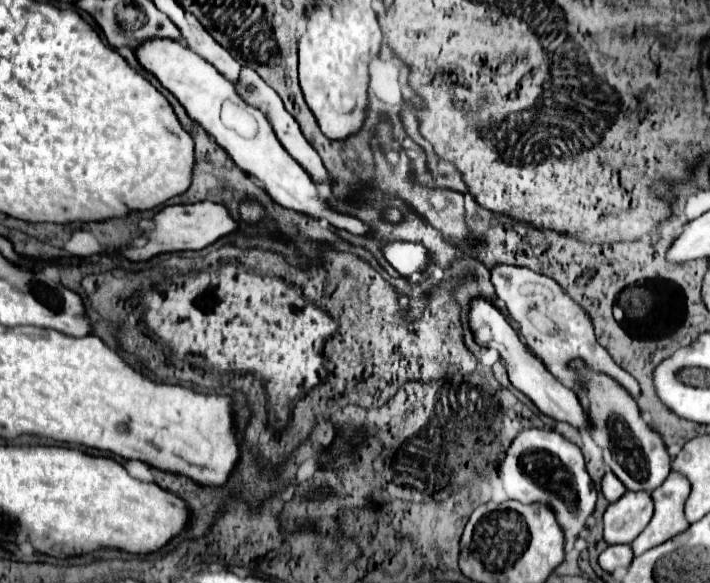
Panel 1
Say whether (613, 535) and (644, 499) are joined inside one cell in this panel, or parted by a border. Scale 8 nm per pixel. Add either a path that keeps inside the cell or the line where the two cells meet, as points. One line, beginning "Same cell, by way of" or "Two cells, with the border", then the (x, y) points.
Same cell, by way of (619, 536), (634, 514)

